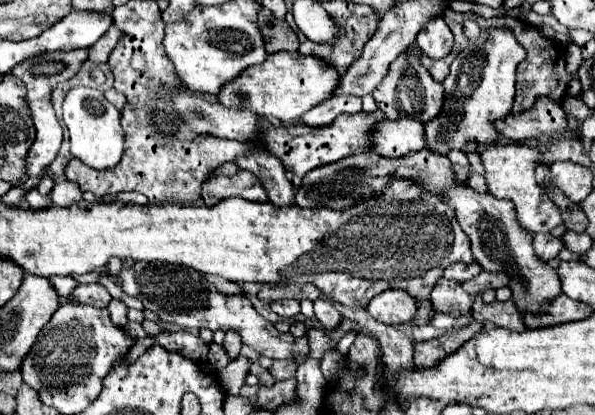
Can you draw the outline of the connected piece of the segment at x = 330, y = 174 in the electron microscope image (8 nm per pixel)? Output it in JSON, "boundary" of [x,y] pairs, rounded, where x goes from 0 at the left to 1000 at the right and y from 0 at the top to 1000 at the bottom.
{"boundary":[[[718,359],[691,364],[687,373],[677,373],[671,383],[644,383],[644,373],[627,373],[627,364],[617,364],[543,398],[529,412],[519,412],[509,427],[506,451],[496,465],[496,484],[503,499],[519,499],[519,504],[546,499],[546,504],[580,508],[600,494],[603,484],[624,480],[630,470],[644,470],[644,460],[650,460],[654,431],[691,431],[694,441],[711,441],[718,460],[738,465],[745,489],[765,504],[768,537],[775,537],[778,557],[785,561],[802,634],[815,653],[849,653],[859,667],[855,692],[862,696],[862,725],[869,730],[872,749],[882,745],[903,754],[909,730],[939,711],[943,682],[936,672],[939,667],[936,653],[919,634],[906,629],[903,614],[896,610],[892,561],[869,542],[866,499],[859,494],[859,484],[852,480],[839,484],[825,465],[802,465],[788,446],[771,441],[765,431],[758,388]]]}

